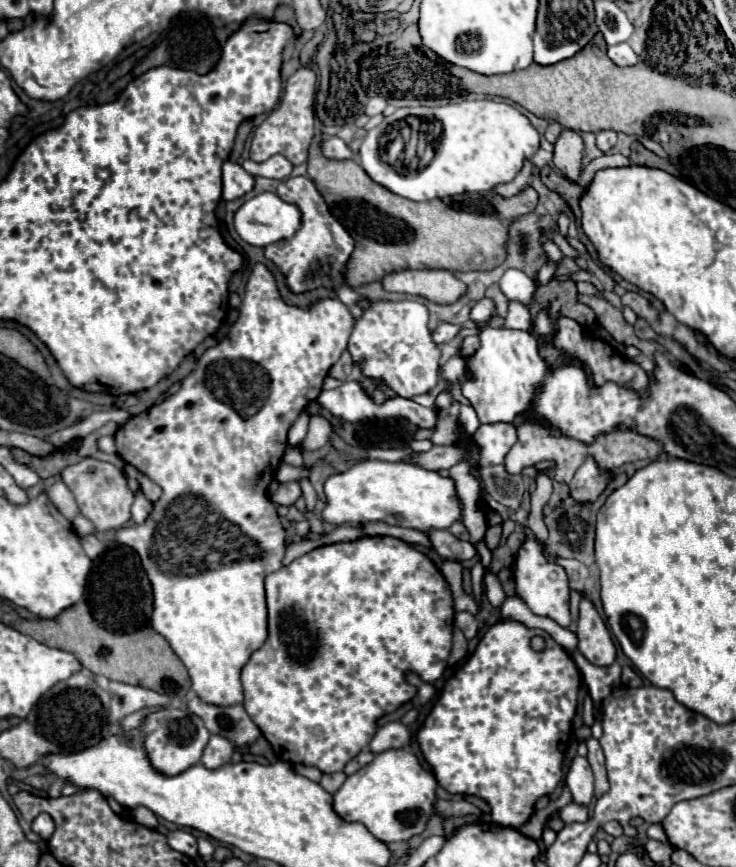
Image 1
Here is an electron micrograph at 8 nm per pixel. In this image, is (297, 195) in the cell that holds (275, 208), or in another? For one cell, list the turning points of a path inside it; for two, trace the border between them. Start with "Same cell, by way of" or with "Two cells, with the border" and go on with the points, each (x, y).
Two cells, with the border (264, 248), (266, 245), (277, 243), (282, 239), (291, 239), (300, 228), (300, 210), (296, 205), (286, 203), (286, 201), (280, 199), (277, 192)

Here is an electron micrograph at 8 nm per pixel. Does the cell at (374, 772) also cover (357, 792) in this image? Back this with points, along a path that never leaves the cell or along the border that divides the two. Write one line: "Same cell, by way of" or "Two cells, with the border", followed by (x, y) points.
Same cell, by way of (380, 787), (359, 792)

